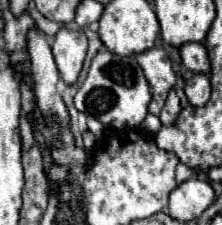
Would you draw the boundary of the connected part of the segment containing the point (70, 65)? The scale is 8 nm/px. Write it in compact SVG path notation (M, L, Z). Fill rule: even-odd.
M67 25L61 27L59 33L55 35L55 43L51 49L53 49L53 57L63 81L67 85L75 83L87 53L87 37L83 29L75 29Z

